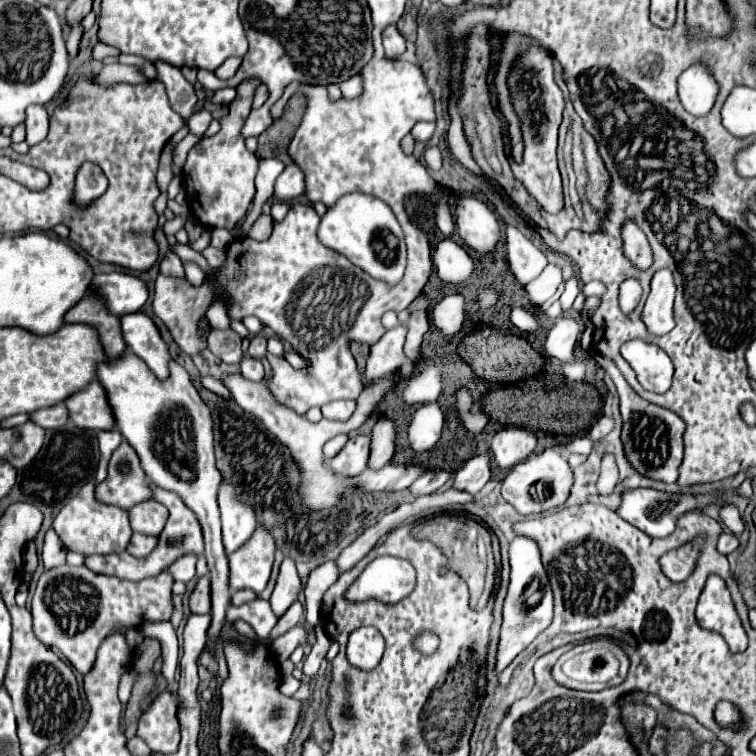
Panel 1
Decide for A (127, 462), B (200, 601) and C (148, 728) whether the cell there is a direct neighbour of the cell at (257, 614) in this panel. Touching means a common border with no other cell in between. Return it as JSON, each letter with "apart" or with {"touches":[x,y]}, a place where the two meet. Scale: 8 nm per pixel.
{"A":"apart","B":"apart","C":"apart"}

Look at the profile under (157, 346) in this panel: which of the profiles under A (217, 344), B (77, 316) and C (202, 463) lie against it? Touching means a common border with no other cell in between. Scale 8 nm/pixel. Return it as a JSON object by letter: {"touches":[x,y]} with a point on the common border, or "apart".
{"A":"apart","B":{"touches":[121,333]},"C":{"touches":[149,367]}}

